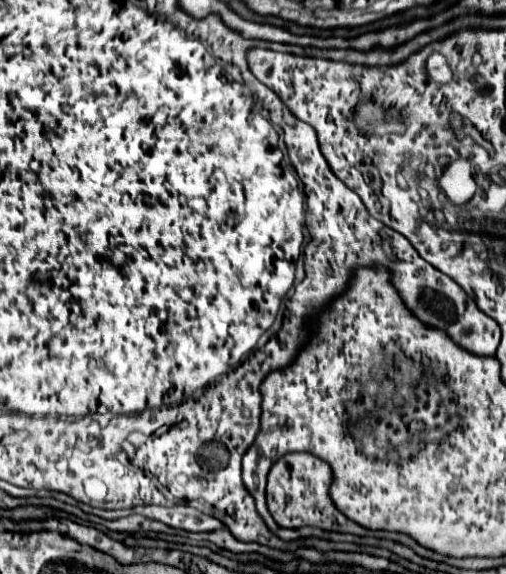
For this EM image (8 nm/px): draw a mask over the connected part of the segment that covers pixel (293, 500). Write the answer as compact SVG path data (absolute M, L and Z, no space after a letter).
M291 453L279 459L271 471L267 481L267 507L271 517L279 527L285 529L299 529L299 527L319 527L323 531L339 531L351 533L359 537L371 537L369 529L351 523L341 511L335 509L329 497L329 483L331 483L331 469L317 457L307 453Z

